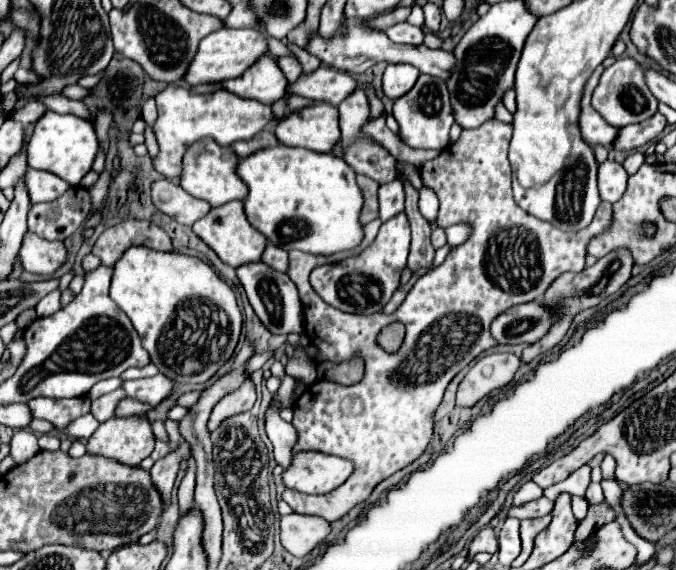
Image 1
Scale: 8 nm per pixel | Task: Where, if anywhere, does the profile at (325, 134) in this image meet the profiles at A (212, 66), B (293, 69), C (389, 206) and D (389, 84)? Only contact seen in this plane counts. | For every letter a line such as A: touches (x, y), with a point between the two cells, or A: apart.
A: apart
B: apart
C: apart
D: apart

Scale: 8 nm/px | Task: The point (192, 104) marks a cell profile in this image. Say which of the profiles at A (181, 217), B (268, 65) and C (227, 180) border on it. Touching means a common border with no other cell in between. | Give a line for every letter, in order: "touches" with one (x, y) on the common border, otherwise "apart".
A: touches (169, 178)
B: touches (244, 97)
C: touches (193, 143)

